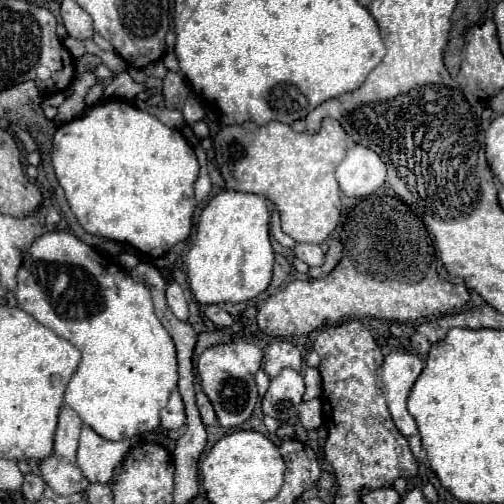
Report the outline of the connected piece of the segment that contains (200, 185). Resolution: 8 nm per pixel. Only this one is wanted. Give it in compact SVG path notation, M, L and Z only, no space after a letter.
M201 164L201 176L199 176L197 184L195 184L195 196L197 196L197 200L203 200L209 192L211 192L211 180L209 180L205 164Z

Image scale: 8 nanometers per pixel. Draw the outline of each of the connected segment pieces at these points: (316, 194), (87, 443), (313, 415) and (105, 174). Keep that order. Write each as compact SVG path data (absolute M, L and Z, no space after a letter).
M325 118L317 134L295 132L289 124L283 122L269 122L263 128L253 122L245 122L239 126L221 128L213 142L225 184L237 192L253 192L269 198L279 210L281 228L285 234L289 234L297 242L321 244L335 230L341 216L339 184L335 180L335 168L345 156L345 130L341 128L341 124L337 124L337 120Z
M83 426L77 450L77 466L89 482L107 484L113 478L113 470L125 458L129 450L129 440L109 442L93 432L89 426Z
M313 398L313 400L309 400L309 402L301 402L299 420L301 420L301 424L303 424L307 430L319 428L323 422L321 400L319 400L319 398Z
M101 102L101 104L95 104L91 108L91 112L87 112L85 116L81 118L75 118L67 124L63 124L55 136L53 136L53 168L55 168L55 174L57 174L57 180L61 184L61 188L65 190L65 198L73 210L73 214L77 216L79 224L93 236L99 236L99 238L107 238L107 240L117 240L117 242L125 242L125 244L131 244L135 246L137 250L141 250L143 254L149 254L153 258L161 258L165 254L169 254L173 250L175 244L183 242L189 232L191 232L191 224L193 224L193 212L195 212L195 196L194 196L194 184L199 176L199 162L197 162L197 156L193 152L193 147L188 140L185 140L183 133L175 128L169 128L165 126L163 122L159 122L153 114L145 112L145 110L137 110L133 106L129 106L127 102Z

